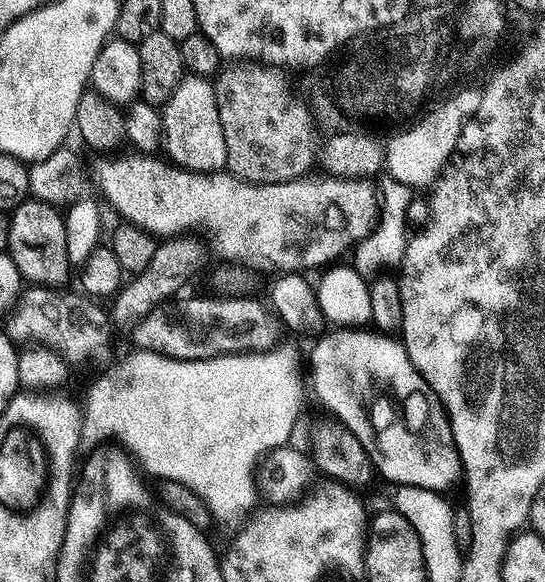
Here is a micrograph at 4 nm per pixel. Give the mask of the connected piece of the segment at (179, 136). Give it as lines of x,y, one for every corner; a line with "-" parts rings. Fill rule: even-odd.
187,74
174,89
160,111
162,117
162,147
165,156
179,168
198,173
223,170
227,161
223,128
216,107
214,86
205,76

